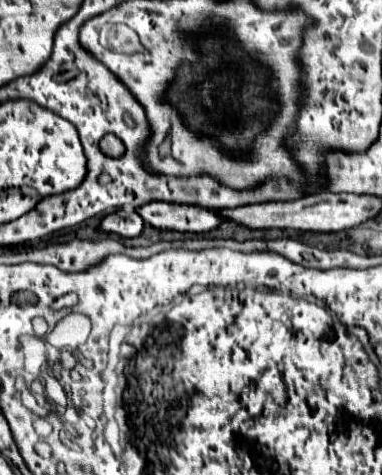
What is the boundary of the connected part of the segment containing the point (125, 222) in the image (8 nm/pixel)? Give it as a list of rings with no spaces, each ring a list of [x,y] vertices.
[[[116,211],[102,219],[100,229],[106,233],[116,233],[120,237],[138,237],[144,229],[144,221],[136,211],[134,213]]]

